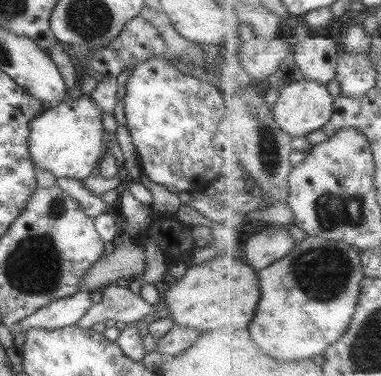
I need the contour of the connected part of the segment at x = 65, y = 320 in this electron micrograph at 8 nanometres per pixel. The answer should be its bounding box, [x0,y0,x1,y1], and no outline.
[17,290,93,331]

